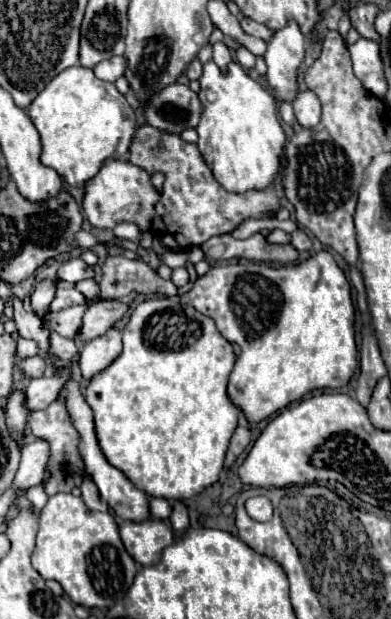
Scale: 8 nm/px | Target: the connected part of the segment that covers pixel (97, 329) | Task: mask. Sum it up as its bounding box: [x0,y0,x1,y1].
[77,301,127,343]

